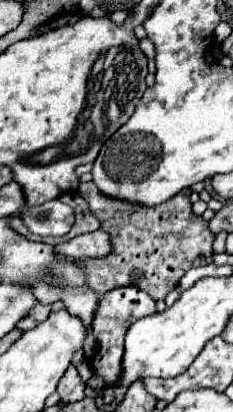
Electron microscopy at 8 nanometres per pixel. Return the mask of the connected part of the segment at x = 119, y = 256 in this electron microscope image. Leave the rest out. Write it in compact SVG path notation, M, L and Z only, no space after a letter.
M80 182L78 194L82 194L92 214L110 234L112 244L112 252L104 258L74 260L76 266L84 270L88 286L96 294L106 294L114 288L136 286L140 290L146 290L148 294L154 294L154 300L158 302L178 286L186 270L190 270L192 266L210 264L214 234L210 232L208 222L192 212L190 192L192 190L188 188L158 206L142 206L106 196L94 186L94 182Z

